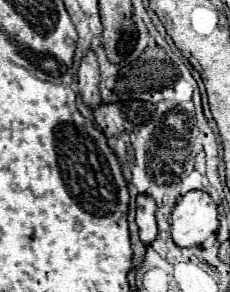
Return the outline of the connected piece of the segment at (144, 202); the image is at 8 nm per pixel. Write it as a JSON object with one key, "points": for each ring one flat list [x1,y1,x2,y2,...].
{"points":[[138,194,136,198,136,224,140,230,140,240,144,244,150,244,158,234,158,226,156,226,156,202,148,194]]}

